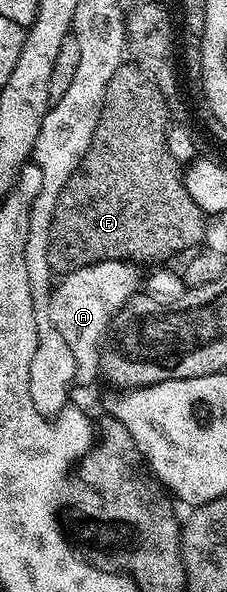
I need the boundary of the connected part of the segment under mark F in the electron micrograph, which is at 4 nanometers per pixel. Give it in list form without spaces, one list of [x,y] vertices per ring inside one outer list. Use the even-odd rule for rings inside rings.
[[[123,64],[117,69],[115,76],[111,76],[111,80],[107,84],[105,99],[102,101],[101,115],[98,116],[94,138],[91,140],[90,147],[87,148],[82,162],[78,164],[77,170],[67,180],[66,186],[59,194],[58,204],[55,206],[54,220],[51,222],[50,230],[50,247],[47,248],[47,257],[50,260],[54,275],[64,276],[84,266],[90,266],[96,262],[115,260],[116,258],[128,260],[134,264],[153,262],[156,258],[165,258],[168,254],[179,253],[180,250],[192,251],[197,246],[195,245],[196,242],[205,234],[207,216],[199,208],[199,204],[195,204],[195,200],[191,200],[191,196],[187,196],[182,167],[168,150],[168,128],[171,125],[169,111],[171,111],[170,107],[165,102],[159,88],[137,64]]]

